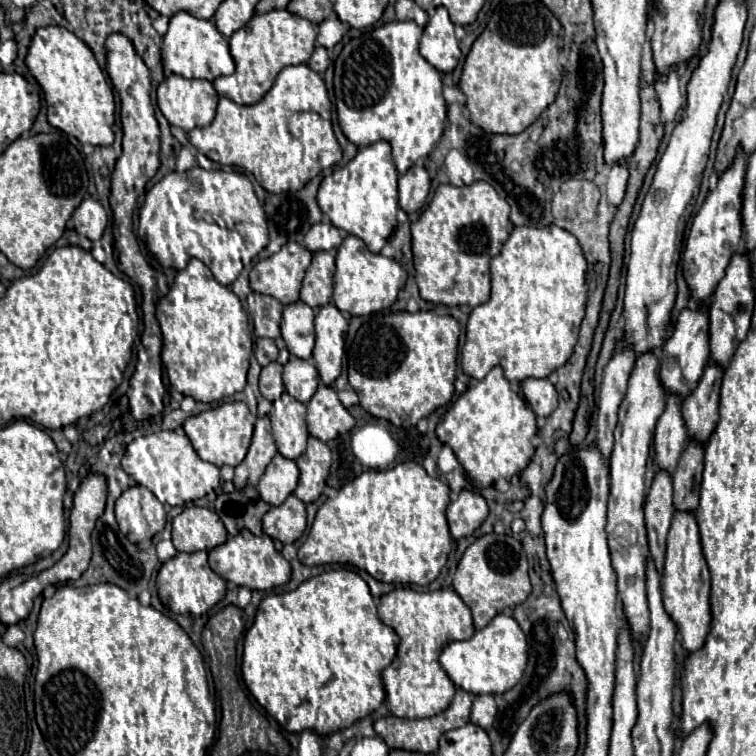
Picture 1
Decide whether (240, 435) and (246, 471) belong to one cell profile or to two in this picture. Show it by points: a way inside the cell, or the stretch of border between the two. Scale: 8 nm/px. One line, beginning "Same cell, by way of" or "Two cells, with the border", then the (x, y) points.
Two cells, with the border (235, 468), (236, 465), (242, 463), (244, 457), (246, 457), (247, 455), (252, 440), (254, 425), (256, 425), (256, 421), (258, 418)

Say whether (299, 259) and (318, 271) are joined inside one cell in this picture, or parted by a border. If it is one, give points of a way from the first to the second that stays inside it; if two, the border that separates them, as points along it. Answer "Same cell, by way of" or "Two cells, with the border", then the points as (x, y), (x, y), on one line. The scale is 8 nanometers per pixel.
Two cells, with the border (299, 300), (300, 289), (302, 288), (302, 283), (306, 274), (306, 269), (308, 269), (308, 267), (310, 266), (313, 254)

